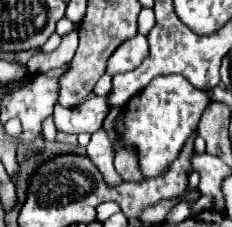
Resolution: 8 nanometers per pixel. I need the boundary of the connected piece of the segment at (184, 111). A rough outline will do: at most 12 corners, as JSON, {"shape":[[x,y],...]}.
{"shape":[[180,74],[154,78],[122,108],[120,138],[158,176],[210,96]]}

